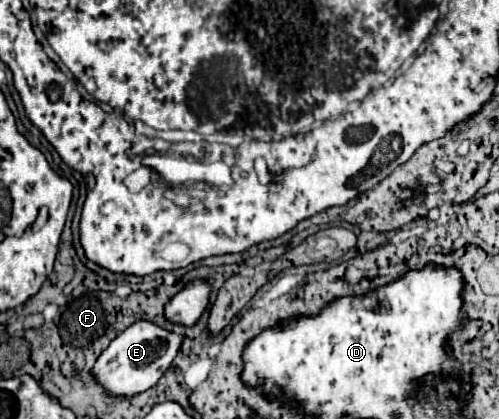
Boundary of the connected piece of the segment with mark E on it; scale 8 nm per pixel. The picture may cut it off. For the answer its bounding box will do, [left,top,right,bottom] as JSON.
[91,321,183,399]

